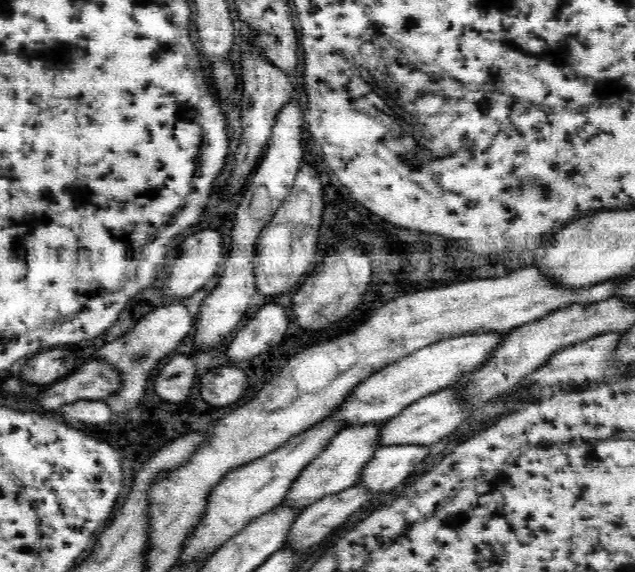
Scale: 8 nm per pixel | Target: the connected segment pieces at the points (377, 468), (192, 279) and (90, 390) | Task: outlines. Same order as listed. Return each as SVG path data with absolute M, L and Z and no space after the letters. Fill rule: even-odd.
M432 444L428 446L384 446L378 448L374 456L366 462L357 480L371 494L384 494L394 490L412 468L422 462Z
M204 230L204 232L200 231L198 234L188 236L182 242L180 252L170 266L170 276L166 278L166 288L164 288L165 294L176 296L176 298L188 298L196 290L200 290L204 284L210 282L218 270L218 264L224 262L227 256L227 251L222 247L223 241L222 234L218 234L214 230Z
M90 356L88 362L81 362L80 370L72 372L70 378L62 378L42 390L38 402L46 410L56 410L62 404L70 404L78 399L102 401L116 395L122 377L116 367L106 365L103 358Z

